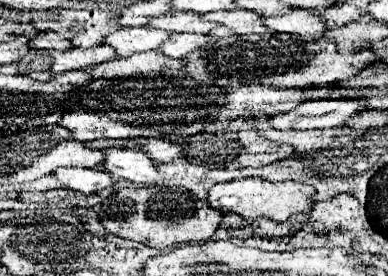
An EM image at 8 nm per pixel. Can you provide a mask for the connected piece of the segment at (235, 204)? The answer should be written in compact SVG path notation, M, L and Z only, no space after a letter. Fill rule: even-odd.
M238 179L238 181L214 185L208 193L208 201L214 209L218 209L222 213L238 213L244 219L266 217L266 219L284 223L292 215L308 215L310 217L314 193L316 193L316 189L312 185L304 185L298 181L268 183L264 179Z

